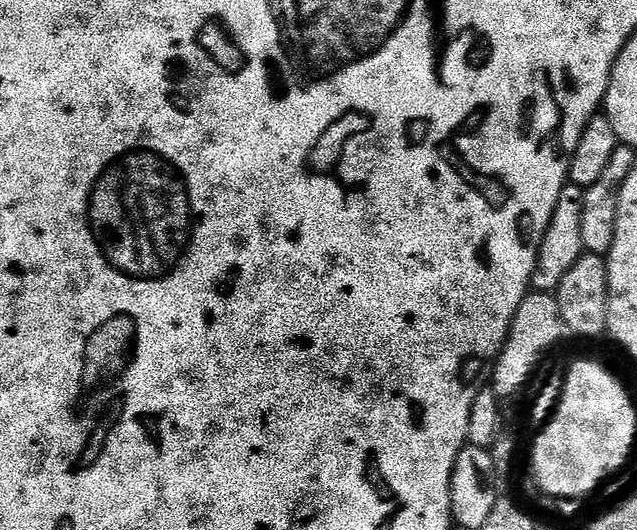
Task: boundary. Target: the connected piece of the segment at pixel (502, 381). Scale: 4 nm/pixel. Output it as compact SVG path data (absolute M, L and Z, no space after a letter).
M536 291L526 293L523 303L519 303L519 311L515 311L515 319L509 328L505 346L501 349L497 360L493 362L491 388L495 396L498 399L513 398L513 389L517 389L521 381L525 381L529 365L537 361L538 355L550 352L554 348L553 344L560 339L561 333L563 334L563 326L556 296L553 293Z

